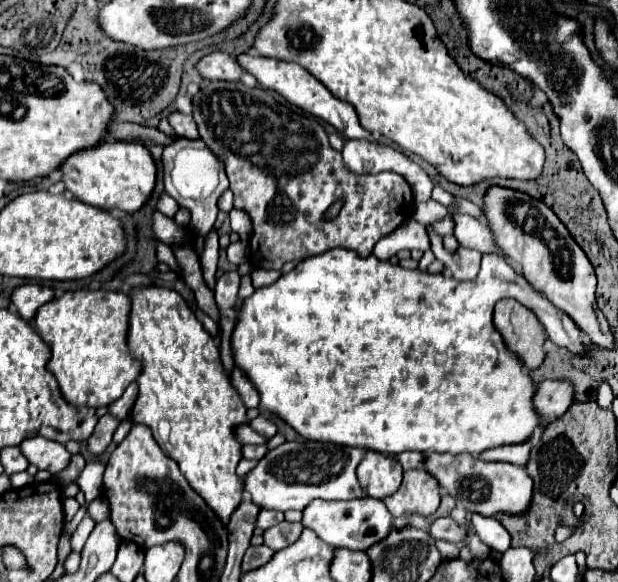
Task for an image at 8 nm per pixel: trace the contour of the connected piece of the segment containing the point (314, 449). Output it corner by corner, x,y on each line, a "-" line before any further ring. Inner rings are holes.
292,441
268,451
256,467
244,475
244,493
260,509
302,511
312,499
356,499
366,497
356,479
356,467
368,449
342,447
318,441

